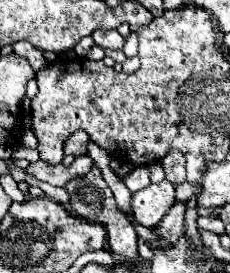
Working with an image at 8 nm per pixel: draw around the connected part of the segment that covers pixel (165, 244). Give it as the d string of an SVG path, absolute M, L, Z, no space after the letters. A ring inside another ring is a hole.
M175 203L169 213L163 217L163 221L157 225L157 229L153 231L159 239L161 239L161 247L169 249L179 235L183 233L183 215L185 215L185 203Z

